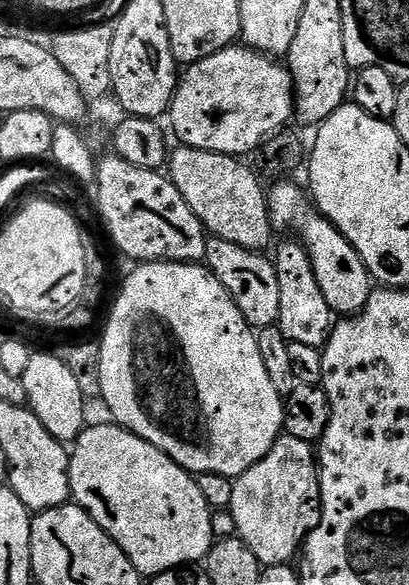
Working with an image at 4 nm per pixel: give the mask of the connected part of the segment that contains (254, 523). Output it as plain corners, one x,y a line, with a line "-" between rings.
282,435
261,461
233,480
232,486
234,495
228,509
234,515
236,537
244,541
261,566
289,564
320,522
320,475
313,446

